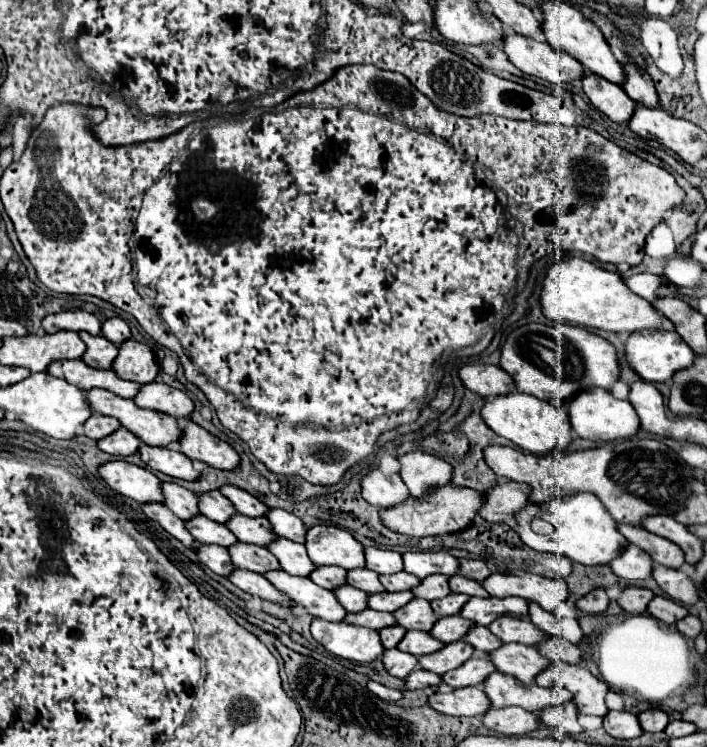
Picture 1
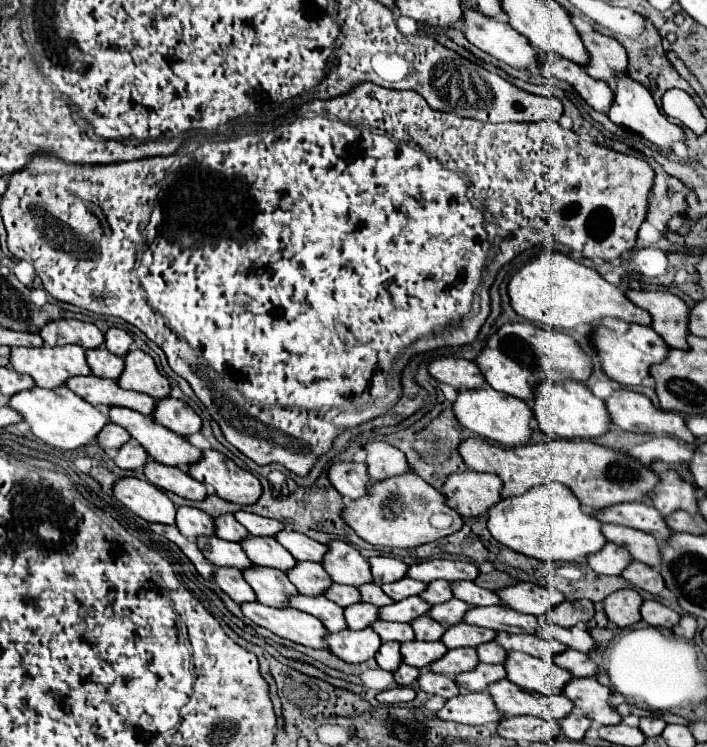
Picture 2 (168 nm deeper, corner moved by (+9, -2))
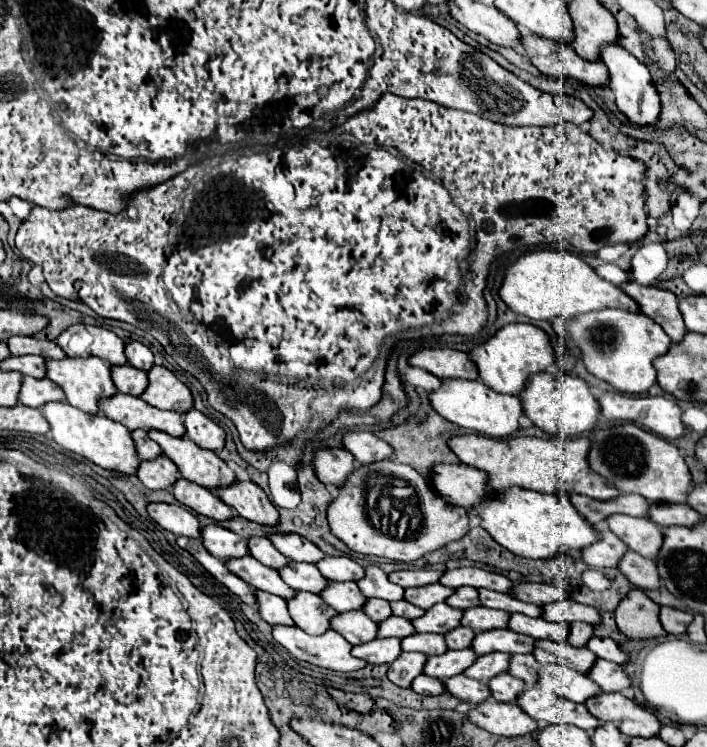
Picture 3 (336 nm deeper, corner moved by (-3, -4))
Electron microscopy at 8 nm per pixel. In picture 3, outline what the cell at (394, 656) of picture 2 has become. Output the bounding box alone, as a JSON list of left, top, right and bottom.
[388,652,428,688]

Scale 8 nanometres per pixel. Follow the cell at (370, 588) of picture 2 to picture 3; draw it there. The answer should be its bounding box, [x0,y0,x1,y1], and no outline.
[392,600,424,620]

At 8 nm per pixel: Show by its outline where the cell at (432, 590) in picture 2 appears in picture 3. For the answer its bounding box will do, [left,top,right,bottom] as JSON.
[446,586,480,610]

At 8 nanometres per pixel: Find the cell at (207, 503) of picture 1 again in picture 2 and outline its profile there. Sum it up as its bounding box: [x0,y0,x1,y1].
[214,514,248,542]

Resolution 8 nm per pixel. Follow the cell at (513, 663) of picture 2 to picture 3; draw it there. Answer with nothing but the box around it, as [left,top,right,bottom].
[538,664,602,704]

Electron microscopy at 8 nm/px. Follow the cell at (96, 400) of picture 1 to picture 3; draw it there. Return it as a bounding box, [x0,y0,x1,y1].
[148,432,238,490]

